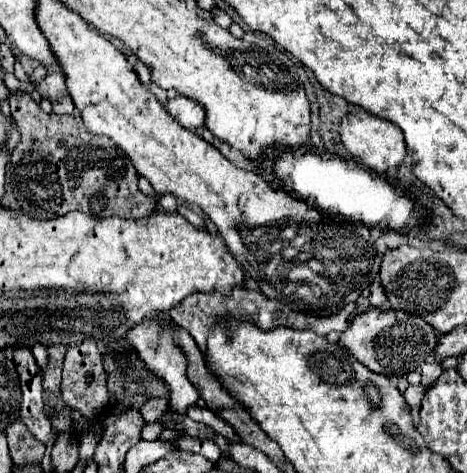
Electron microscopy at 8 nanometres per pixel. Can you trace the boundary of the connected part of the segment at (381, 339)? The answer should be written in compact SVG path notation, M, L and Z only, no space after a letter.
M367 310L353 318L341 334L341 344L369 370L385 376L405 376L427 362L437 348L441 334L433 330L421 316L405 314L403 310Z

